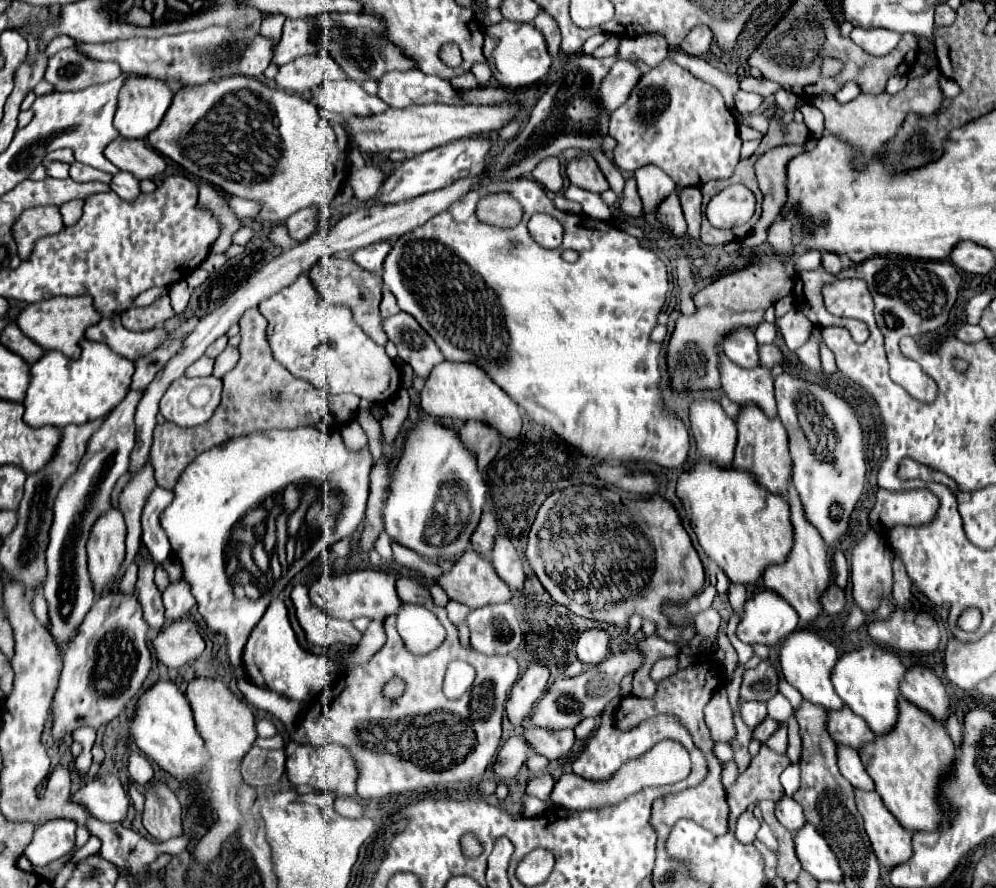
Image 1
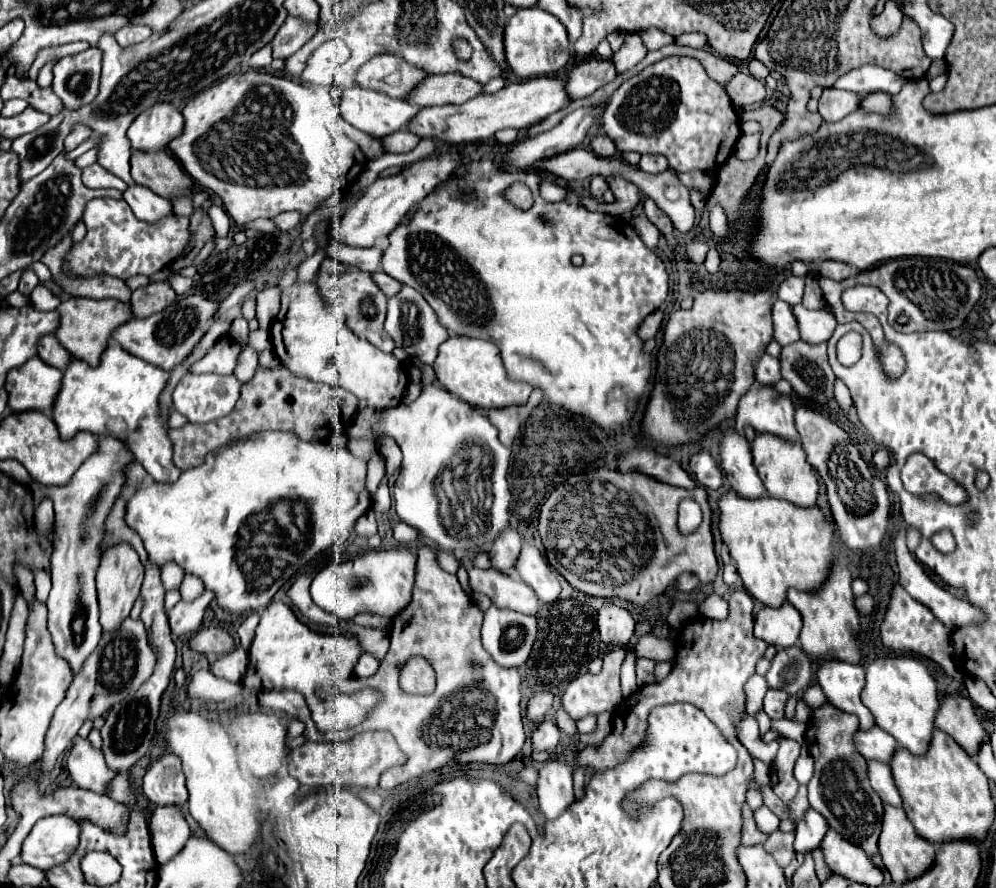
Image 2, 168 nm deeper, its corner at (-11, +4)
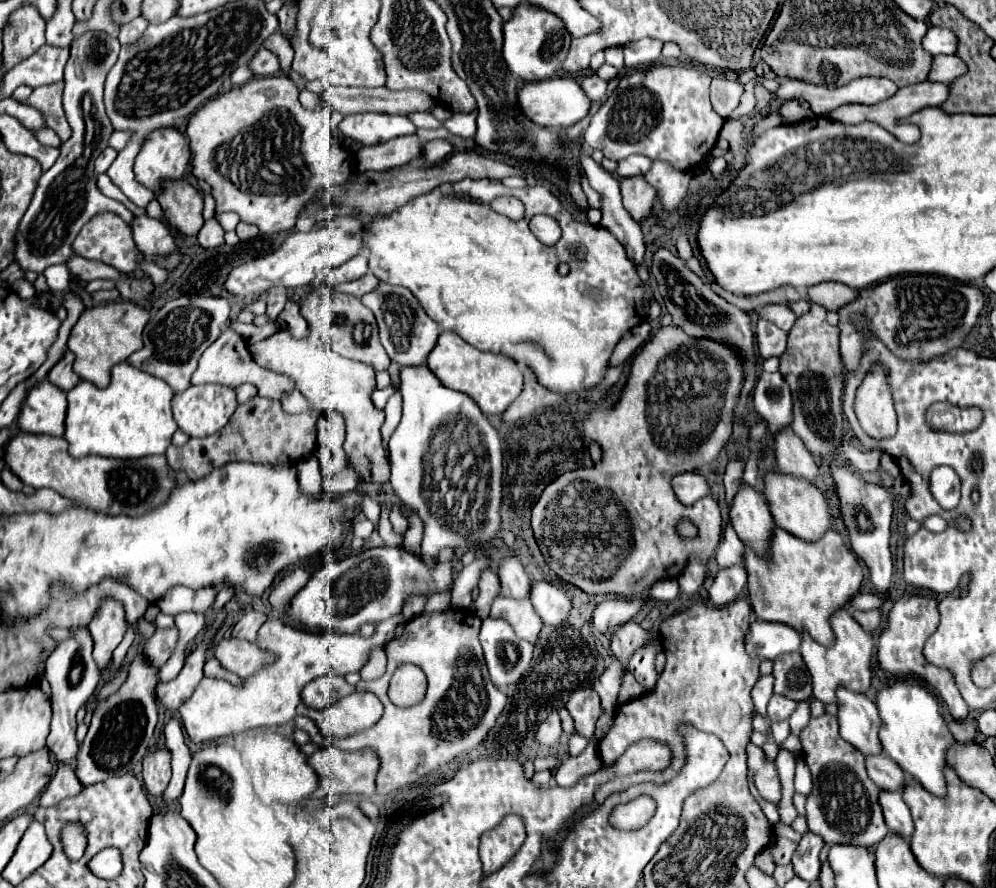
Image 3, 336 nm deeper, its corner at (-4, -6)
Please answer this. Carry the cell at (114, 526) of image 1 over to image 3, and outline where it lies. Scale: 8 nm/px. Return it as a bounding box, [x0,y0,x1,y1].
[88,599,128,667]

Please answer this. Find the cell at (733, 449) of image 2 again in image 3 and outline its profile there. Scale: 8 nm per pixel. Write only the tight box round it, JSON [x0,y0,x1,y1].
[730,481,774,553]

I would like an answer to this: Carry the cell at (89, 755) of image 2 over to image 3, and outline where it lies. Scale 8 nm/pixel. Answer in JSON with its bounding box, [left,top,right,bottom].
[46,627,98,771]

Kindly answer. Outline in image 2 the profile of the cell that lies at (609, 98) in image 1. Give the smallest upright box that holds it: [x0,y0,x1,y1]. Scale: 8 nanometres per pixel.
[503,101,607,169]

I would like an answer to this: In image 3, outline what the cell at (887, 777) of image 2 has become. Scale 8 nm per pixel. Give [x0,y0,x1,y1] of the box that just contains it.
[878,791,914,837]

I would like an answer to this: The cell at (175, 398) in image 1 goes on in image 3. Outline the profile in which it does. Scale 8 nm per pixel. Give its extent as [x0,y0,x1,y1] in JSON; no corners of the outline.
[172,385,238,437]

